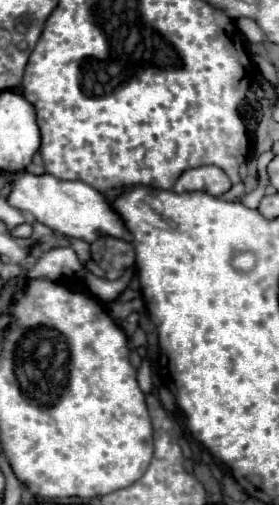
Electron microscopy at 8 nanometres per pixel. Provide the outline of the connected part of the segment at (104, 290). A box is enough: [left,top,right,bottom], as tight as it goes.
[84,268,132,302]

